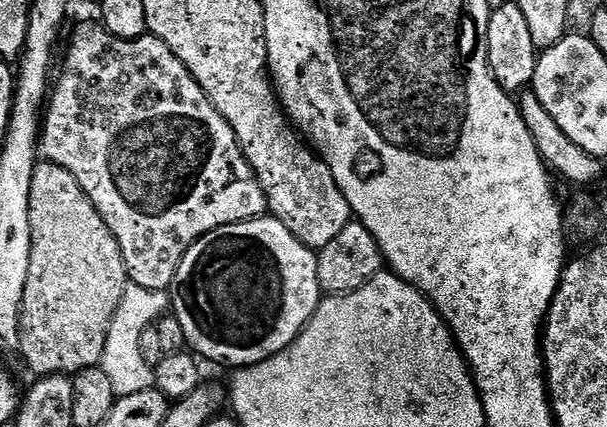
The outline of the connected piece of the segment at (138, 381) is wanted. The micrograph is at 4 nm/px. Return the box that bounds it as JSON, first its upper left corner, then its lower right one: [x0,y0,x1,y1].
[100,284,171,398]

